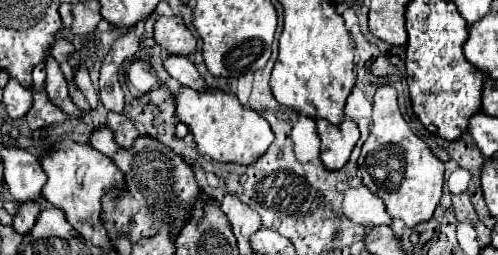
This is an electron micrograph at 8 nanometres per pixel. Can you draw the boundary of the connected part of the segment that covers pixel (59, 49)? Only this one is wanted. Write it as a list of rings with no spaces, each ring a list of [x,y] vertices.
[[[62,36],[56,38],[56,44],[52,46],[52,56],[56,58],[58,64],[68,62],[68,54],[74,54],[74,52],[76,52],[76,48],[74,48],[72,42],[68,42],[68,40],[62,38]]]

